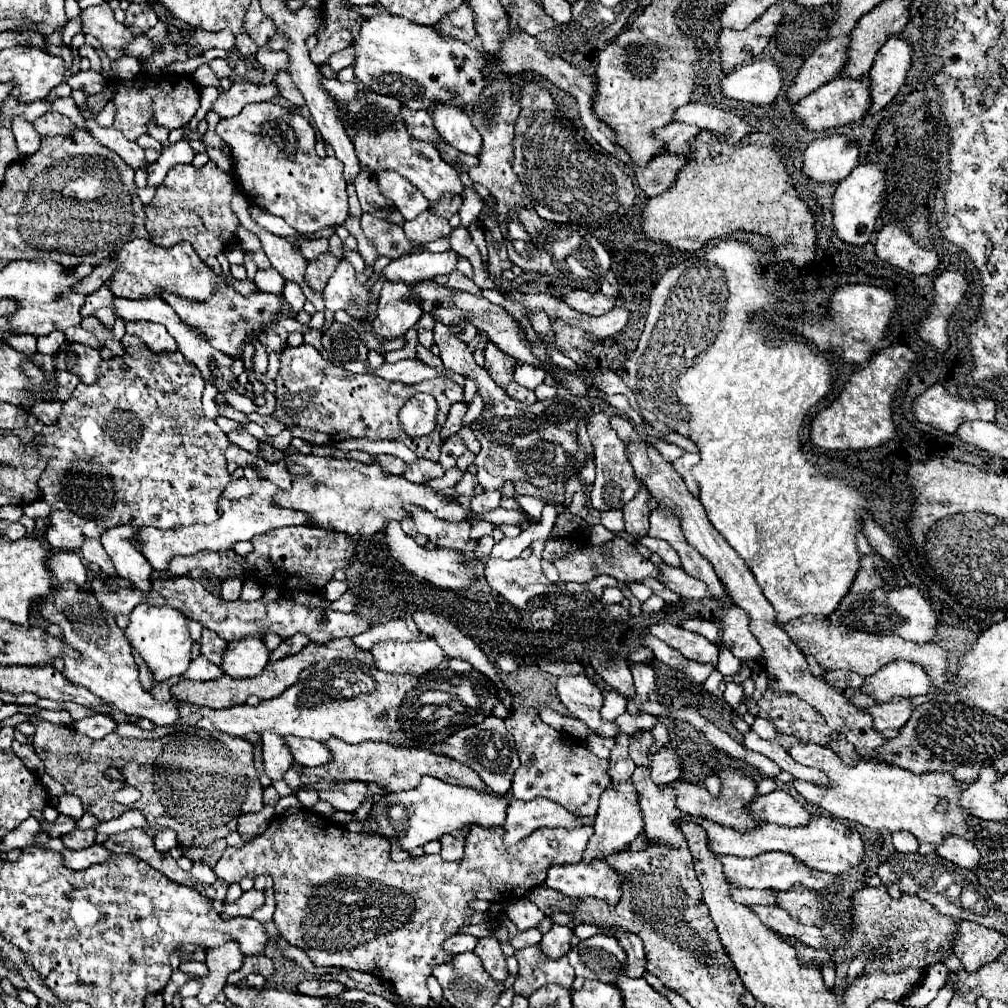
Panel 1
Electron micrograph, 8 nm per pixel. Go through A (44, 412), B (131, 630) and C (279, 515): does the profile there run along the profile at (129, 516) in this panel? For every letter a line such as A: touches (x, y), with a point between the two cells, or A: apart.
A: touches (55, 418)
B: apart
C: touches (186, 525)

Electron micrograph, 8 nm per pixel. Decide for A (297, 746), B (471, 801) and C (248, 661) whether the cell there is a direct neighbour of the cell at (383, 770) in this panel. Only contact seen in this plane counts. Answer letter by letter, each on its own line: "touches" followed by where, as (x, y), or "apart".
A: touches (325, 762)
B: touches (444, 782)
C: apart

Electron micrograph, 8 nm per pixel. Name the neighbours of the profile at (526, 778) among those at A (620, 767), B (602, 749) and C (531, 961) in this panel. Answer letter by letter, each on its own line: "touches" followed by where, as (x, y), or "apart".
A: touches (606, 771)
B: touches (591, 752)
C: apart

